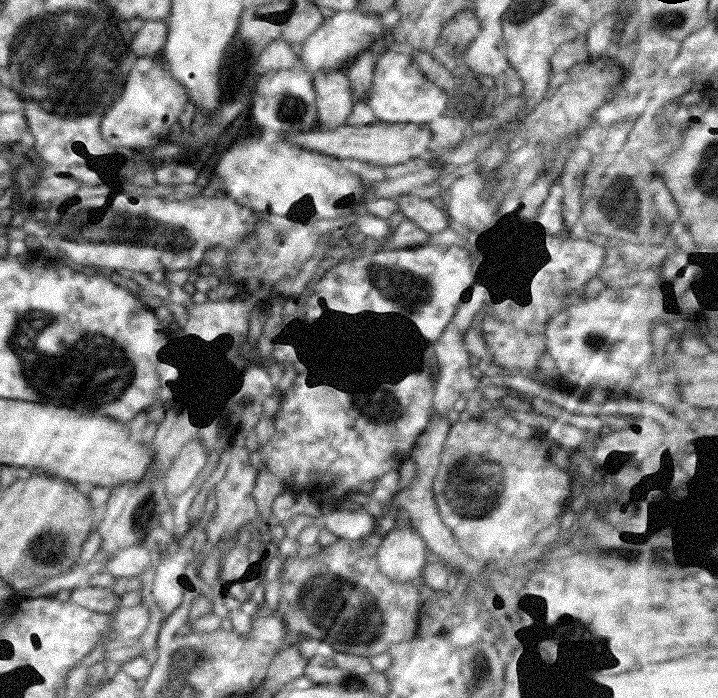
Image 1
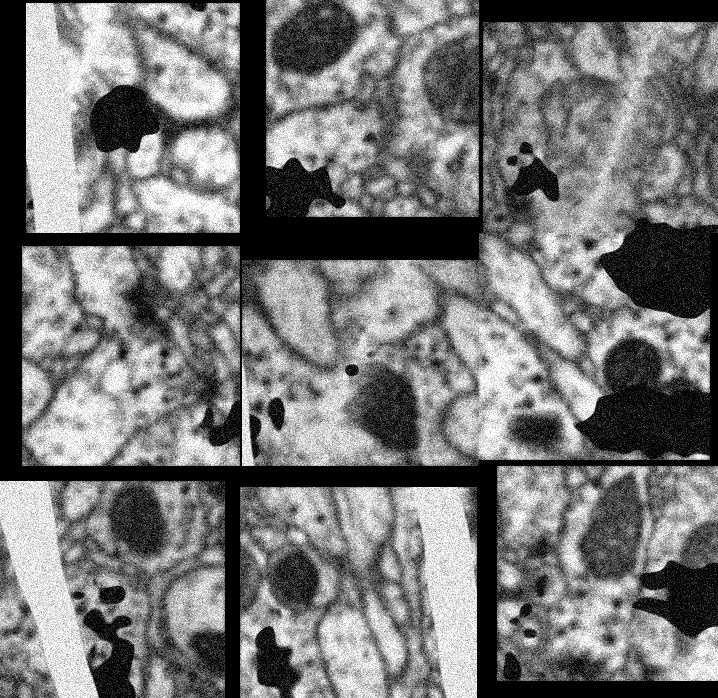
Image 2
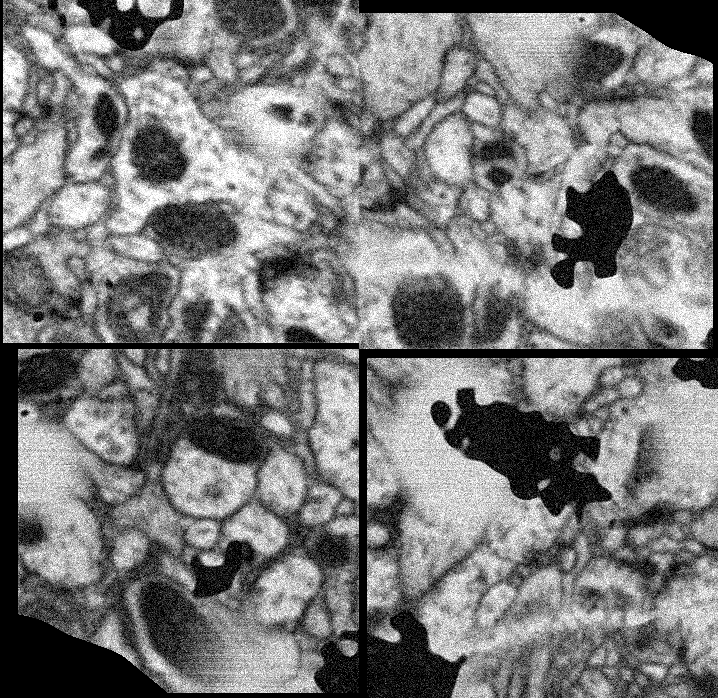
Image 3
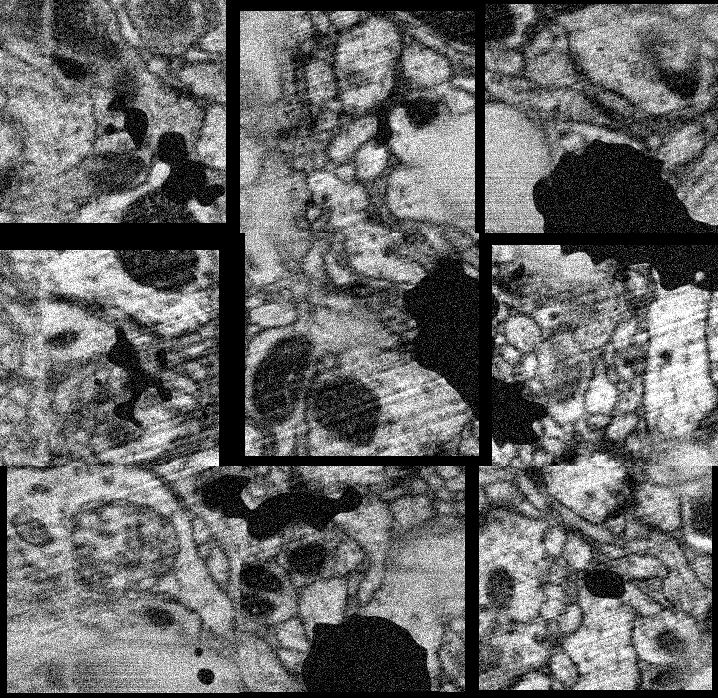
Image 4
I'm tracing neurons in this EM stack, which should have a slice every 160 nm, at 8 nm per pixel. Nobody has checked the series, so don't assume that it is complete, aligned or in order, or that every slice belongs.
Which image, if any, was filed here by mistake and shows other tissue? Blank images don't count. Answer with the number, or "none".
2

